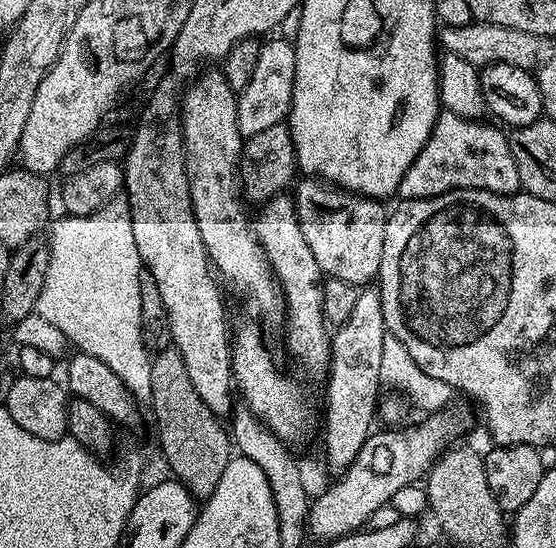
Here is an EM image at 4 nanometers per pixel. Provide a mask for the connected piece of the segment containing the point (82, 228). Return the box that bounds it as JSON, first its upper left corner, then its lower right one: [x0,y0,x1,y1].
[36,196,151,404]

